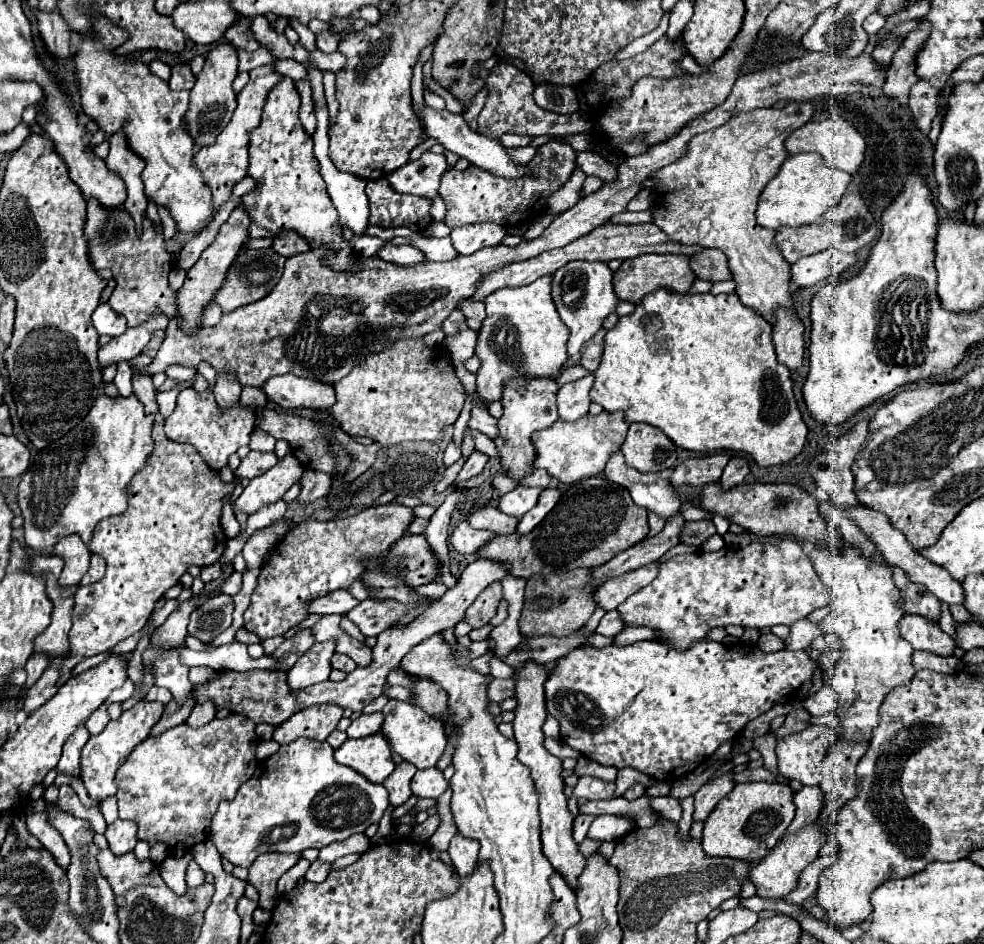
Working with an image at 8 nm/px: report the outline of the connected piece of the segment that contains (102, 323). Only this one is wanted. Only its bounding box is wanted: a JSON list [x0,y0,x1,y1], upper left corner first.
[92,303,126,337]

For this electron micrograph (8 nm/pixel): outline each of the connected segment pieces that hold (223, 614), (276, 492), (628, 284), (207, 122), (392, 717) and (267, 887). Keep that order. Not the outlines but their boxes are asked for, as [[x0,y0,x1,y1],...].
[[188,593,234,643],[236,453,304,515],[612,253,696,303],[184,43,238,147],[382,701,448,769],[248,853,300,909]]

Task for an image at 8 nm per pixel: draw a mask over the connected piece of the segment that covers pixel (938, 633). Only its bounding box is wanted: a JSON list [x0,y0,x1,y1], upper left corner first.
[898,615,956,657]

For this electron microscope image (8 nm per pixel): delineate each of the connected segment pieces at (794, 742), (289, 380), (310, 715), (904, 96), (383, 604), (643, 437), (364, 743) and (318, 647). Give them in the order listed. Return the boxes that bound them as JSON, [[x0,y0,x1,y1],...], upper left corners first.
[[776,725,834,785],[260,373,336,409],[272,705,344,745],[882,23,928,107],[346,599,408,637],[620,423,676,471],[334,733,394,783],[286,643,332,691]]

